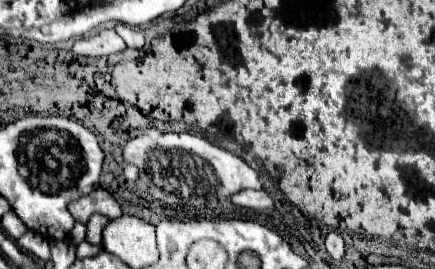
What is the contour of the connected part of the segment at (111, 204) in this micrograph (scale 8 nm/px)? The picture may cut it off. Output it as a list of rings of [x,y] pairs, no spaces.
[[[99,186],[97,190],[81,196],[79,200],[69,202],[67,208],[69,208],[69,212],[73,214],[73,218],[79,220],[79,222],[83,222],[83,224],[85,224],[85,222],[89,220],[89,216],[95,214],[95,212],[99,212],[99,214],[103,214],[103,216],[111,216],[111,220],[115,220],[115,218],[121,216],[121,206],[119,206],[119,202],[117,202],[103,186]]]

